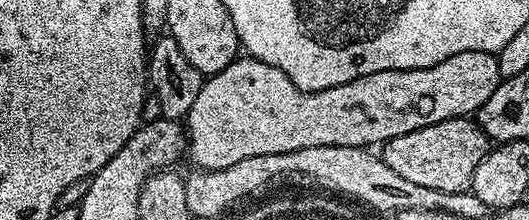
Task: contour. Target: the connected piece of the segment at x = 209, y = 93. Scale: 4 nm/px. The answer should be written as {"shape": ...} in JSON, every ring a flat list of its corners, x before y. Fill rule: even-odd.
{"shape":[[456,52,456,56,448,56,448,60,440,60,440,64,432,64,432,68,372,72,336,88,301,90,296,88,296,84,292,84,292,80,288,80,288,76,284,76,284,72,280,72,280,68,272,68,272,64,242,56,228,64,228,68,224,68,219,74,211,74,203,81,200,96,196,96,196,104,192,104,184,119,184,126,188,131,188,158,190,154,198,170,223,170,228,168,228,164,248,160,248,156,268,156,292,152,296,148,374,148,428,124,477,115,488,96,496,92,499,81,498,60,495,55,488,52]]}

